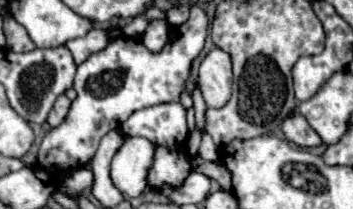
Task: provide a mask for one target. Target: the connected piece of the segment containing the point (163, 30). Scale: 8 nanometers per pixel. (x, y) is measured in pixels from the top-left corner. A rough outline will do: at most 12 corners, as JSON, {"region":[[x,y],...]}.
{"region":[[152,21],[140,37],[152,53],[170,39],[166,21]]}

